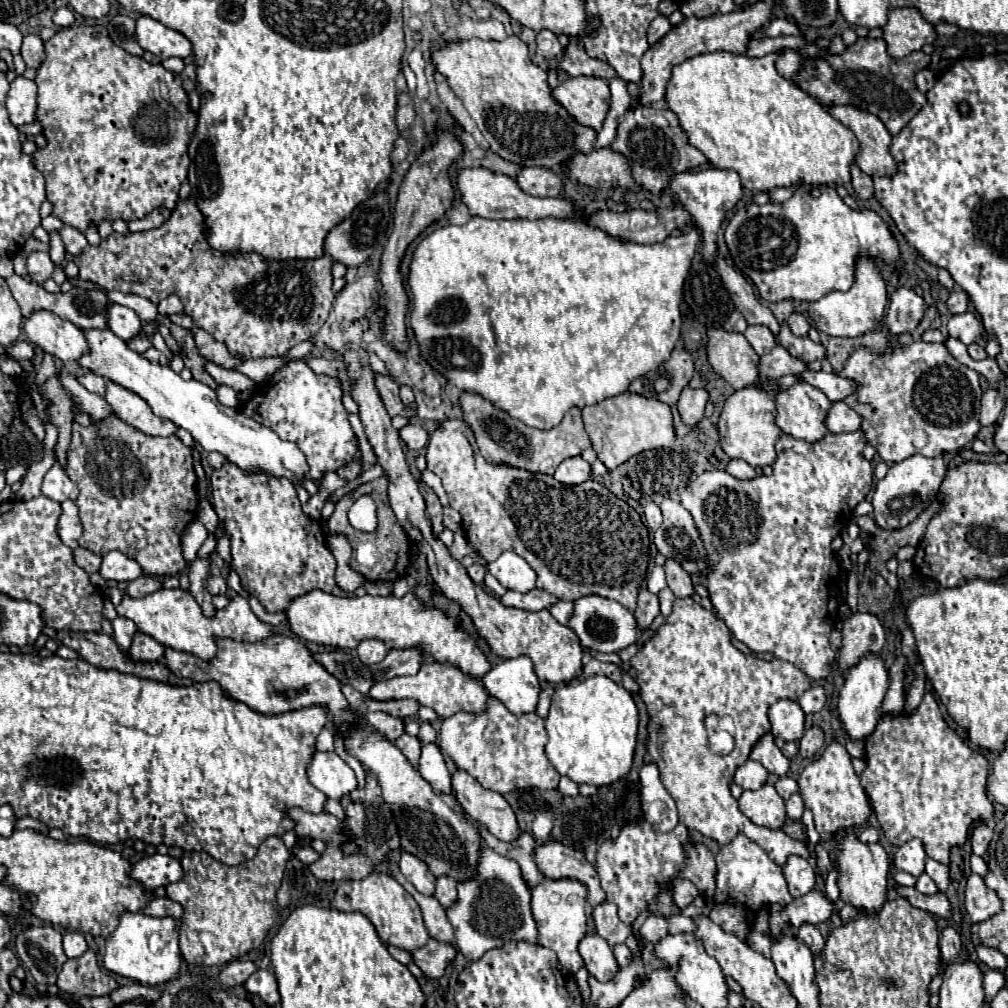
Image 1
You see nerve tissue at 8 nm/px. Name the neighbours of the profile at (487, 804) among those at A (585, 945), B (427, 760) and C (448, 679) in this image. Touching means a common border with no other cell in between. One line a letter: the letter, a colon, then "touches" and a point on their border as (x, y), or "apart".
A: apart
B: touches (451, 783)
C: apart

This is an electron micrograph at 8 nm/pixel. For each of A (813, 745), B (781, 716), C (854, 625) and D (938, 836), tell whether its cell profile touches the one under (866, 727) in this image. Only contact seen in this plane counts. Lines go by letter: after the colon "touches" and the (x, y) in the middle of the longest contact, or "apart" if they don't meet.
A: apart
B: apart
C: touches (859, 661)
D: touches (875, 727)

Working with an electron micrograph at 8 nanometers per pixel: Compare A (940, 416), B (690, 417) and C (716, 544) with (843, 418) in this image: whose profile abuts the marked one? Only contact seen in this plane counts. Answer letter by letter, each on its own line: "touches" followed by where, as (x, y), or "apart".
A: touches (854, 411)
B: apart
C: touches (843, 432)

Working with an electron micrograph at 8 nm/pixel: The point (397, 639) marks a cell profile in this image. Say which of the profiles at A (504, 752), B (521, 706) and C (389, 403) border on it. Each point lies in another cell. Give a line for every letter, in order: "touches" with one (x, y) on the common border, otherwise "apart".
A: apart
B: touches (485, 672)
C: apart

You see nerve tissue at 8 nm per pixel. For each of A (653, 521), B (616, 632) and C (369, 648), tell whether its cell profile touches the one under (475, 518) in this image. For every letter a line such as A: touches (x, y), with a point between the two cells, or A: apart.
A: touches (645, 523)
B: touches (615, 601)
C: apart

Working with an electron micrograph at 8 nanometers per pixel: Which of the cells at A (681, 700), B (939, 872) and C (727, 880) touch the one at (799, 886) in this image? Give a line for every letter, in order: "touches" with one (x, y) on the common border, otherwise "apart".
A: touches (795, 855)
B: apart
C: touches (785, 882)

